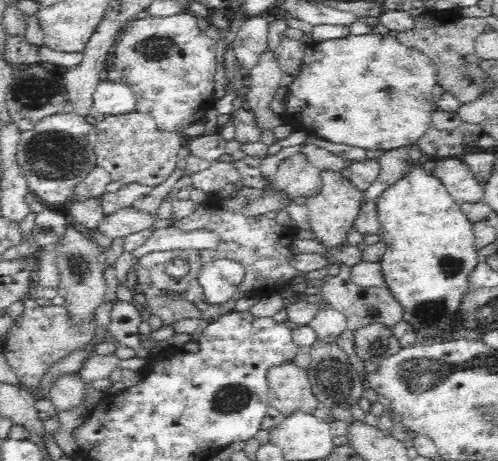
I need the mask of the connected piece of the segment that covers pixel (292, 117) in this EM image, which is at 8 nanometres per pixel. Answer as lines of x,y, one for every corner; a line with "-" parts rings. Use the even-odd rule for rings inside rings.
368,33
368,35
349,35
341,39
334,39
322,42
311,42
305,50
302,68
294,83
288,87
285,97
284,124
292,127
292,132
304,129
308,135
319,137
332,143
344,143
344,145
352,145
352,147
362,147
362,149
384,149
390,151
398,149
408,143
416,144
419,137
422,137
432,118
432,113
436,110
436,103
432,103
432,89
438,84
438,69
432,59
428,58
423,52
415,48
403,45
397,37
390,35
376,35
376,33

